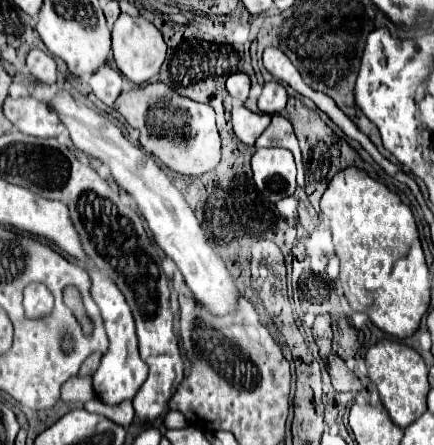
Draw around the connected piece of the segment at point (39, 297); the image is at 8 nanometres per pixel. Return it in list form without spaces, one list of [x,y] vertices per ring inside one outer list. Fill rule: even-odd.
[[[41,283],[27,285],[25,287],[25,317],[41,319],[47,316],[45,314],[50,314],[53,309],[52,298],[53,296],[45,285]]]

